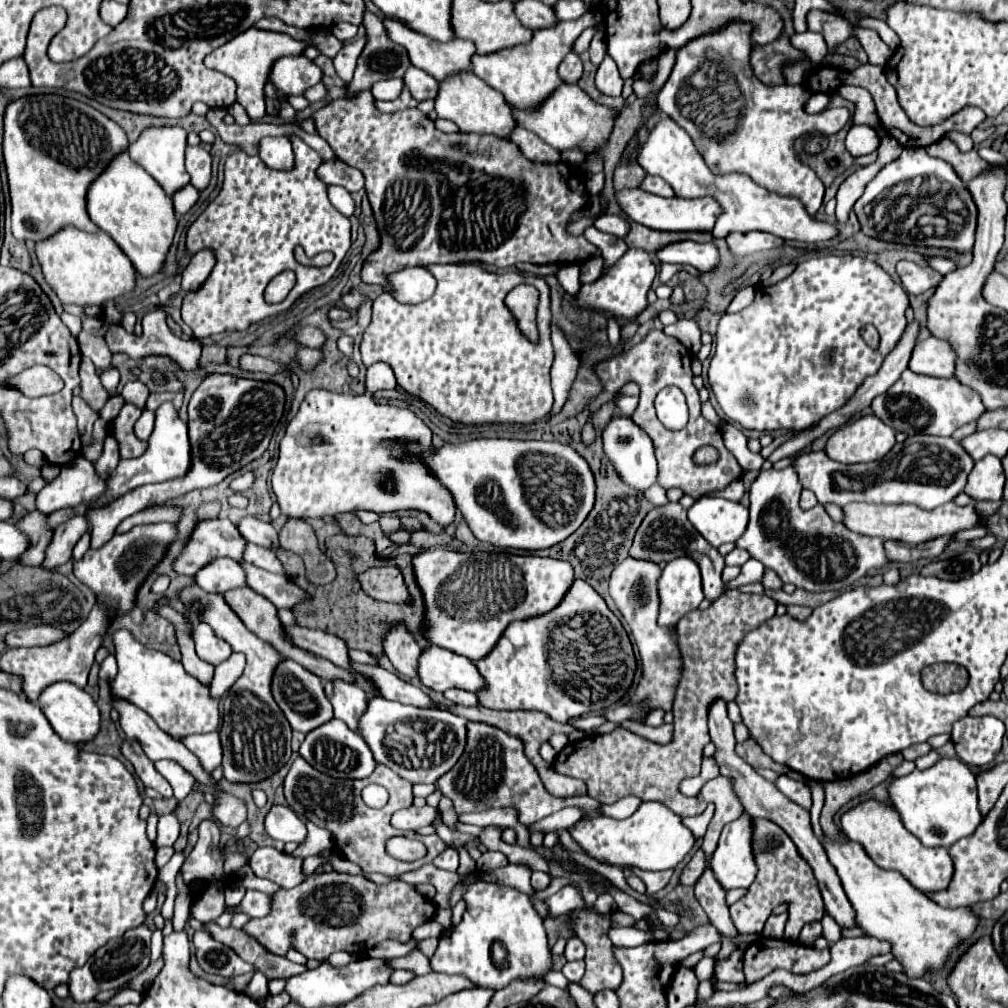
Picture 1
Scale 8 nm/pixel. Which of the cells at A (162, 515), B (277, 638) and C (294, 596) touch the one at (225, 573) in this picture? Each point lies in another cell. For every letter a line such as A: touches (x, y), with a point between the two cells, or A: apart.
A: apart
B: touches (234, 589)
C: touches (245, 574)

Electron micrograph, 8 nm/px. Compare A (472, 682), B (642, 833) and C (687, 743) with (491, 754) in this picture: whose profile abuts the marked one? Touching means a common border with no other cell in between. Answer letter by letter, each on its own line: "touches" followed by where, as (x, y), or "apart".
A: apart
B: touches (591, 818)
C: touches (594, 799)

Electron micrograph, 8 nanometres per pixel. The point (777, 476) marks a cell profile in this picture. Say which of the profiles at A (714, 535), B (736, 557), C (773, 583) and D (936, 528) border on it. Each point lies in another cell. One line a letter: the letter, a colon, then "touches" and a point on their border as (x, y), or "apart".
A: touches (742, 533)
B: touches (744, 549)
C: touches (776, 574)
D: touches (862, 533)

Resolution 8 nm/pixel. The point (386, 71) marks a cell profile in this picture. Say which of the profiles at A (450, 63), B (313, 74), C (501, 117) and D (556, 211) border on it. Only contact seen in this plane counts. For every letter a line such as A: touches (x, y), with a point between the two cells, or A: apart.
A: touches (397, 43)
B: apart
C: apart
D: touches (358, 93)

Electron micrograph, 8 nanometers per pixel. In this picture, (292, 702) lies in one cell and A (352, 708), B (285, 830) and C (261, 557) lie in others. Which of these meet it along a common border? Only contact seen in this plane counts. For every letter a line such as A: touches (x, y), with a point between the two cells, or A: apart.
A: touches (332, 707)
B: apart
C: apart

